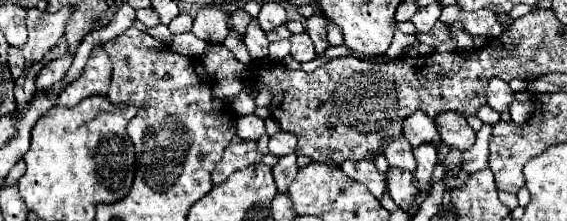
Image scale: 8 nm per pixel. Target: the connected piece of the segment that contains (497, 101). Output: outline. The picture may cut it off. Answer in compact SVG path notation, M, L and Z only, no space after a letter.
M494 77L486 89L486 103L490 107L500 107L502 111L508 111L512 101L514 101L514 93L512 93L510 85L506 81Z

